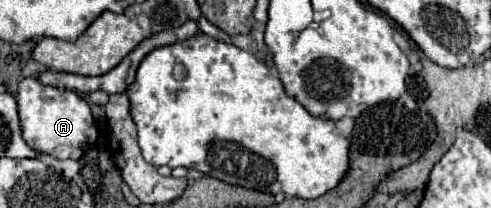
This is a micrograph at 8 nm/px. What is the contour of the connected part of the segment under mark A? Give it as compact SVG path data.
M23 78L17 90L17 108L23 140L37 152L55 156L57 160L79 160L97 140L97 126L87 100L73 90L59 90L41 84L37 78Z

